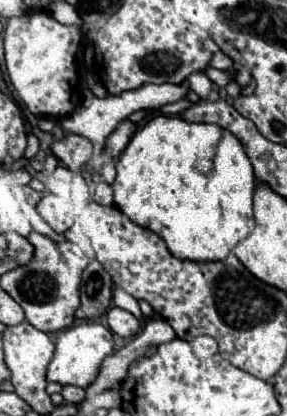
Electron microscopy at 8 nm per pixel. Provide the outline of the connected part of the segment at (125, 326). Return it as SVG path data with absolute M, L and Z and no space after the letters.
M111 307L107 311L107 323L109 323L109 329L113 333L117 333L119 337L123 337L123 339L135 337L139 333L139 329L141 329L139 321L129 311L123 311L119 307Z

